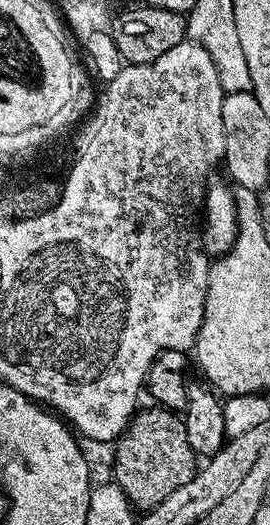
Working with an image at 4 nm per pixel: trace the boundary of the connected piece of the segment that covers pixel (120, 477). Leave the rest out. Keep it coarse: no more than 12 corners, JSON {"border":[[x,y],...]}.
{"border":[[142,408],[113,447],[114,482],[135,509],[193,478],[183,419]]}

